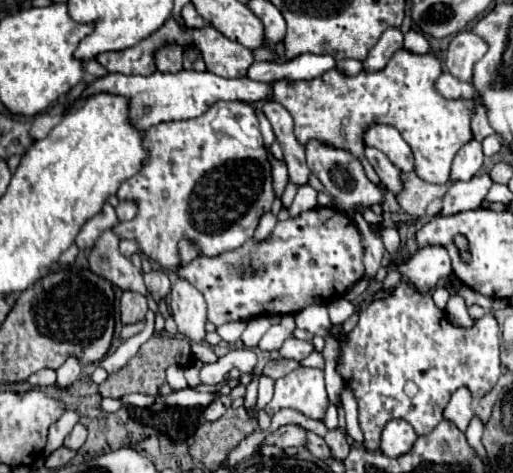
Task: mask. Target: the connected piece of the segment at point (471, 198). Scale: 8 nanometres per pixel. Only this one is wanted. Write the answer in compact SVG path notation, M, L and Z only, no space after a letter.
M487 173L475 175L471 181L451 183L447 193L443 195L443 207L441 207L439 215L449 217L449 215L455 215L455 213L461 213L467 209L481 207L481 201L487 195L491 185L493 185L493 181L489 179Z

